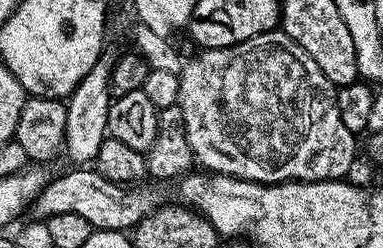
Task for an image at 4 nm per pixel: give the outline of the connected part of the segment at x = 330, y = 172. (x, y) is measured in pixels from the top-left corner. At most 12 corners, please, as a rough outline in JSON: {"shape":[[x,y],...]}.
{"shape":[[277,28],[183,63],[192,157],[344,180],[337,87]]}

